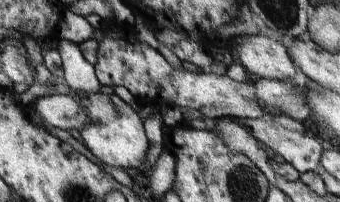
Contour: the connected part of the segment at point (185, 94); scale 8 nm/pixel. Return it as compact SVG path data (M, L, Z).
M111 33L99 43L96 74L102 85L123 85L139 102L157 107L178 106L197 109L202 117L216 118L262 118L268 109L258 100L255 83L244 79L236 81L229 73L192 73L183 68L175 69L169 61L145 42L133 35Z

